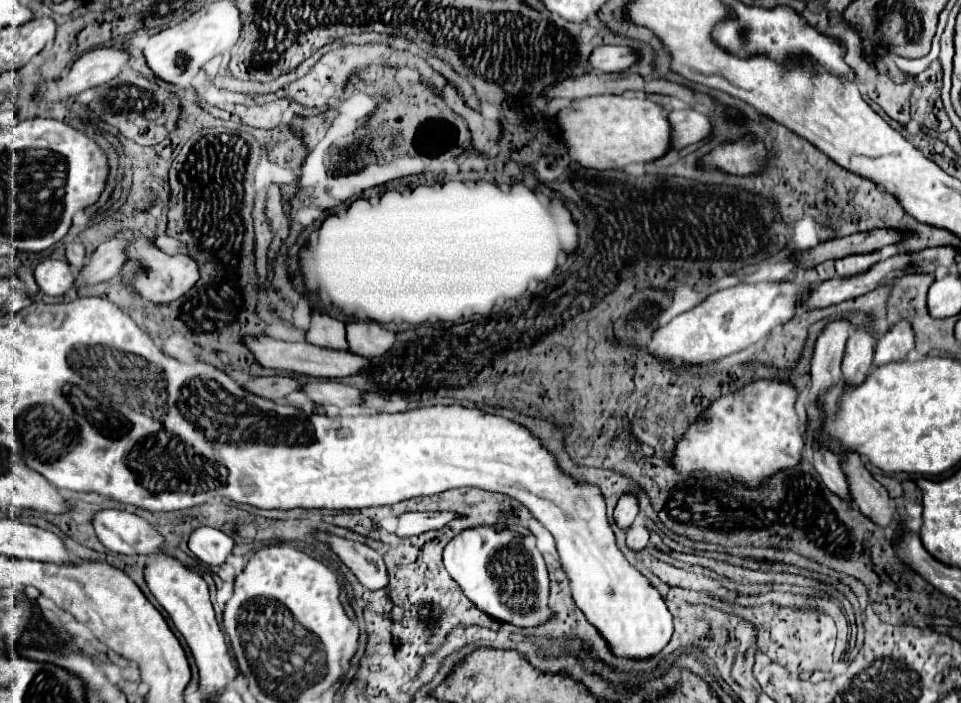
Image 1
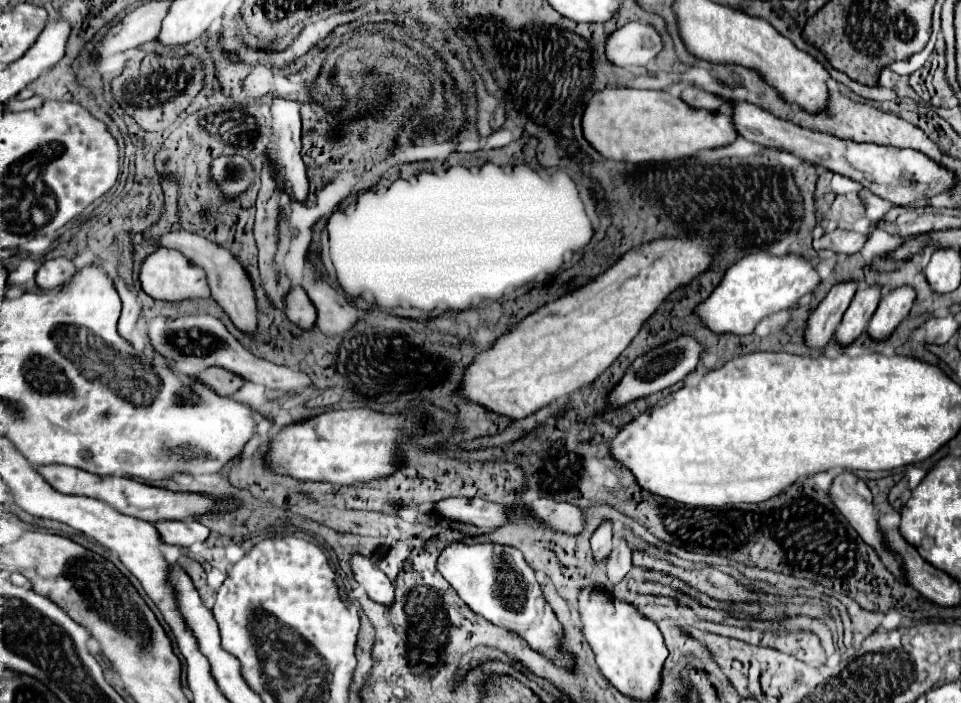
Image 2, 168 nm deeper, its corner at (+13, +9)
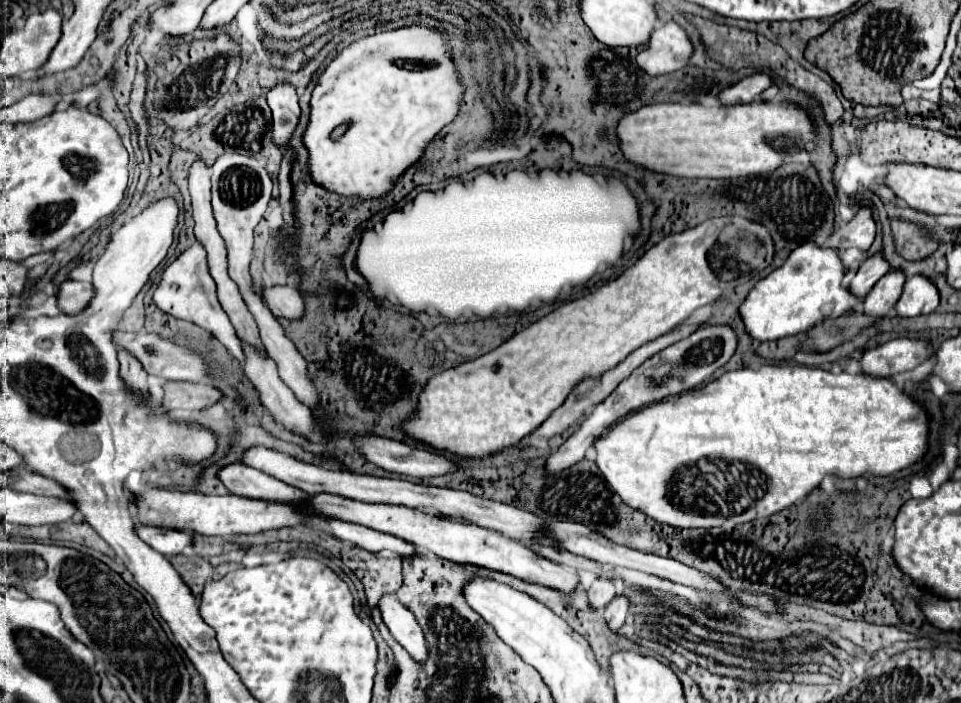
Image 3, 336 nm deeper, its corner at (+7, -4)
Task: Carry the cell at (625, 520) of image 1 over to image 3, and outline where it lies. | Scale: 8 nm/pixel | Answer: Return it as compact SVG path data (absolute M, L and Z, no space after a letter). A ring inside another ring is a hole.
M598 577L590 589L588 589L588 601L590 605L594 605L596 609L598 607L604 607L606 603L610 603L616 595L616 587L614 587L614 581L612 579L604 579L604 577Z

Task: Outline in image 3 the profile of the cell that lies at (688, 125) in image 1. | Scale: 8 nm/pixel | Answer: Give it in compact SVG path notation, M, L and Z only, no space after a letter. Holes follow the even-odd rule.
M756 73L752 77L742 79L740 83L722 89L718 93L718 101L720 105L748 105L752 103L764 89L768 89L772 85L770 77L764 73Z

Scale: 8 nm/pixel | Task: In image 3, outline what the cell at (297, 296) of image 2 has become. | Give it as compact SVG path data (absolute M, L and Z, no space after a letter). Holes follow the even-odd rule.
M292 285L266 287L264 301L276 317L284 317L284 319L290 319L290 321L298 321L298 319L304 317L306 305L304 305L298 289L294 289Z

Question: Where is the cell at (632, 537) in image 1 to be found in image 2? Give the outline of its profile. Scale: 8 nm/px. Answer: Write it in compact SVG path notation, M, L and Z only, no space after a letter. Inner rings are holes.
M618 540L608 562L606 562L606 576L610 582L618 584L632 568L632 550L624 540Z

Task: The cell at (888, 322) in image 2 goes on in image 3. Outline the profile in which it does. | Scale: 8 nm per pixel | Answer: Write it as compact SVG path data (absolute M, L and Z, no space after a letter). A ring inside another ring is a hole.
M914 275L906 281L904 293L896 303L898 317L912 317L912 315L930 315L938 307L938 291L926 277Z

